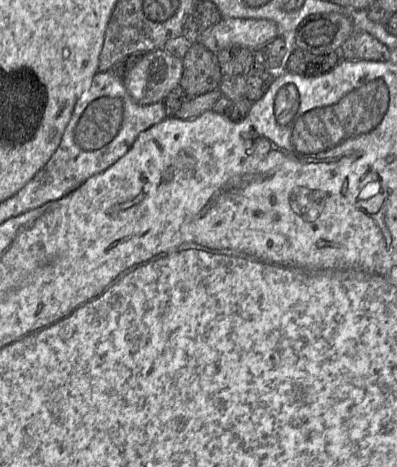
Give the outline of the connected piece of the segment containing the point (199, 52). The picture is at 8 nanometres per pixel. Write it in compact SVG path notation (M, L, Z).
M193 43L182 62L183 73L179 86L190 98L219 88L223 74L217 54L199 43Z

